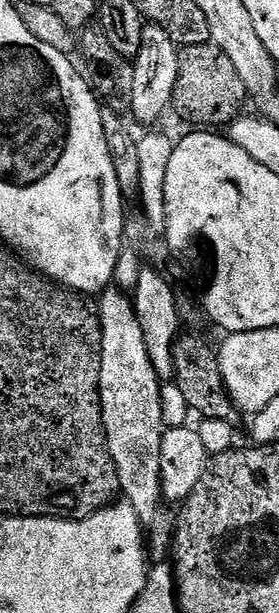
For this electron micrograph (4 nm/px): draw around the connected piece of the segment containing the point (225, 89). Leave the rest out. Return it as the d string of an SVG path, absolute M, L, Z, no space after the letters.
M214 44L206 46L184 46L179 53L179 71L173 101L173 110L180 114L187 122L196 122L199 128L215 128L218 122L230 124L244 113L243 105L248 105L249 95L247 86L241 80L237 68L233 68L233 60L221 52L221 48Z

